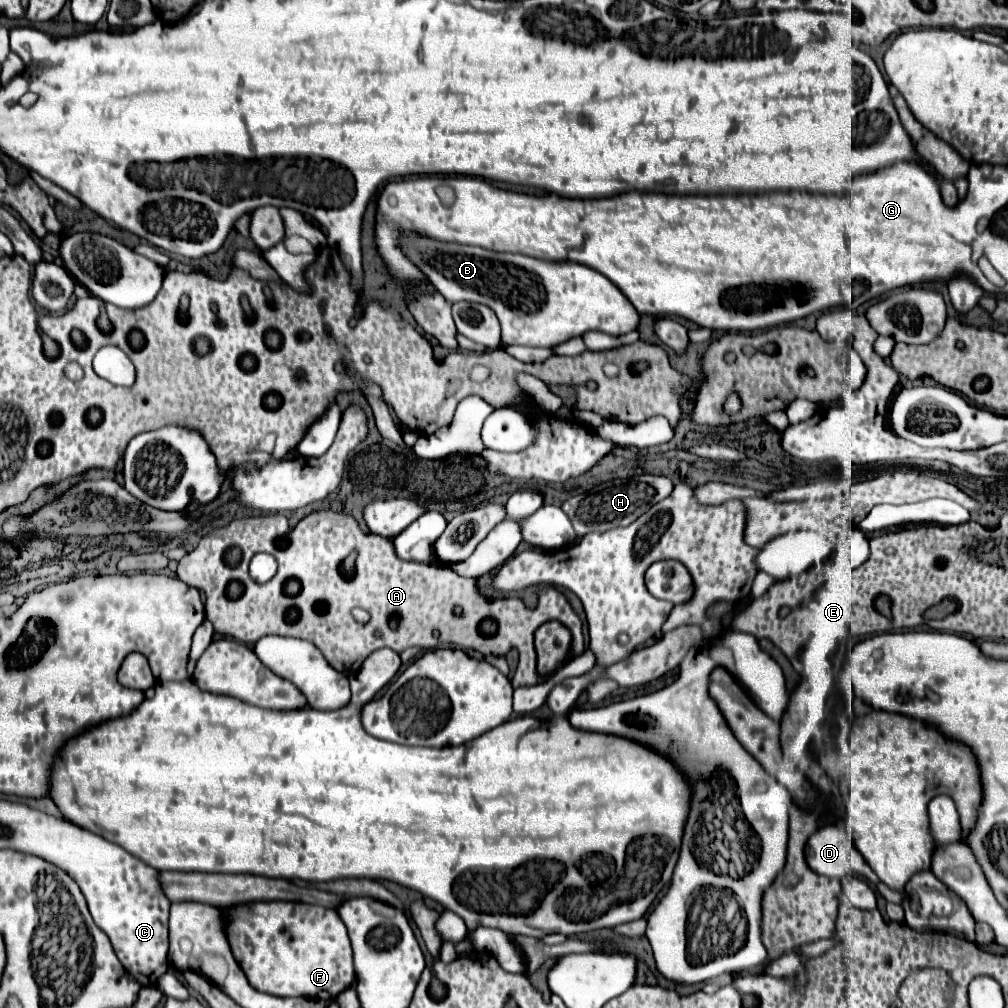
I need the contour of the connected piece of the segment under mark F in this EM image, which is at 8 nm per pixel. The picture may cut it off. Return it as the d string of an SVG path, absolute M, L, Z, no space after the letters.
M250 902L230 912L226 932L236 962L258 992L284 998L336 998L354 984L348 932L334 908L304 902Z

